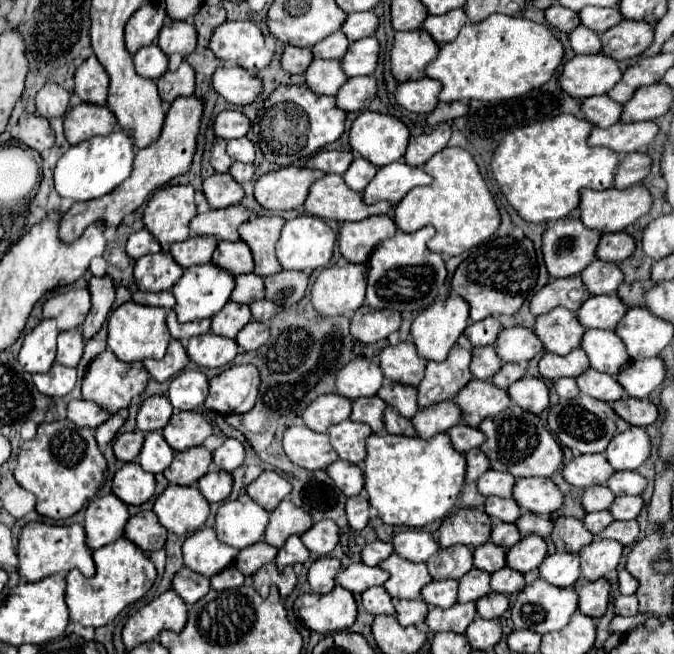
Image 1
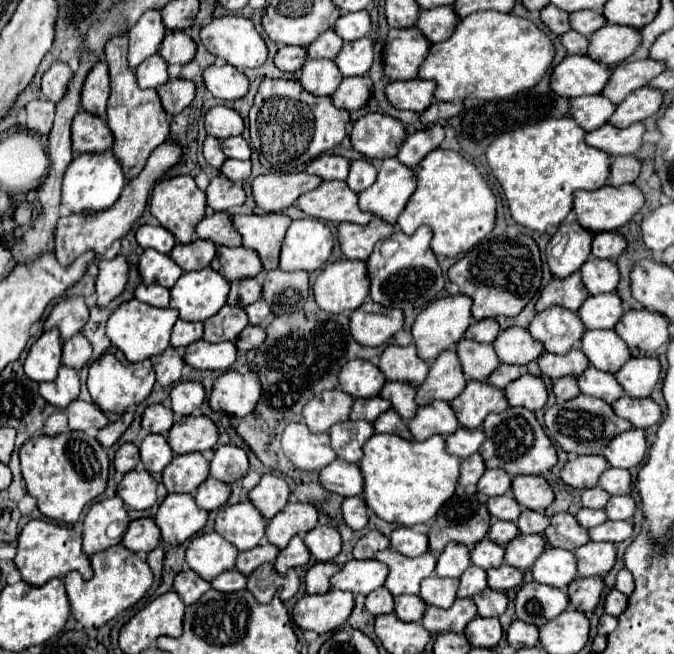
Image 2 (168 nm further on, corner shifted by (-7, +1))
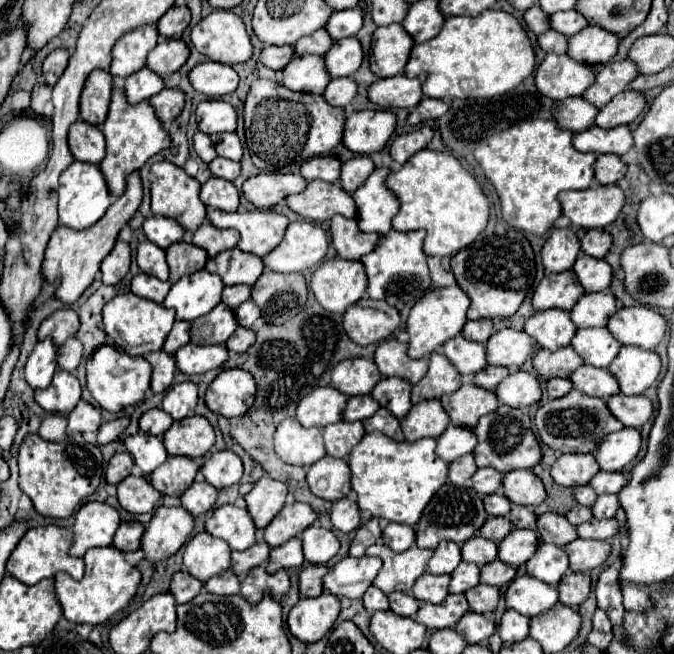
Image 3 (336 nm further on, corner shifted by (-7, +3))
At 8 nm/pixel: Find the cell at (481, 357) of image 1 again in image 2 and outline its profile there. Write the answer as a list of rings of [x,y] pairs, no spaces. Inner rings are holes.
[[[460,339],[460,343],[456,343],[456,353],[462,363],[462,371],[466,379],[486,381],[488,375],[500,365],[494,347],[486,343]]]

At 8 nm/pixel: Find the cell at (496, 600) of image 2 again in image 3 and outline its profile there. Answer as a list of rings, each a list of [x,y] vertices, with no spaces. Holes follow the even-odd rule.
[[[476,585],[472,589],[468,589],[466,599],[470,603],[470,609],[476,613],[494,613],[498,599],[500,599],[500,591],[498,587],[490,587],[490,585]]]

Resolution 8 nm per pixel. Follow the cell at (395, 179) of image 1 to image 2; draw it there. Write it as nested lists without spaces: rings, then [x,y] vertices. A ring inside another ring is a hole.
[[[396,157],[384,159],[374,185],[358,195],[360,209],[396,225],[402,207],[416,189],[416,175],[412,169],[404,167]]]

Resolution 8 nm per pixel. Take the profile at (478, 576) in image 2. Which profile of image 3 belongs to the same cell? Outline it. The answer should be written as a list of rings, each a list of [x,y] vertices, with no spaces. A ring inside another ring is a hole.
[[[462,561],[456,571],[452,573],[452,581],[450,581],[450,593],[466,593],[468,589],[476,587],[480,583],[480,567],[474,563],[466,563]]]

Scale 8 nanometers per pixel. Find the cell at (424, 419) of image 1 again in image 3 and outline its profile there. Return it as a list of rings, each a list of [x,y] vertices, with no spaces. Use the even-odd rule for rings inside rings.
[[[426,399],[412,405],[410,413],[402,421],[402,431],[406,441],[418,441],[422,437],[438,439],[446,427],[450,425],[450,417],[438,399]]]

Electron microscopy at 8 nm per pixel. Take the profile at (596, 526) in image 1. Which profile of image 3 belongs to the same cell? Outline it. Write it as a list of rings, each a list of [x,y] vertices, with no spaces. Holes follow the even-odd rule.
[[[576,505],[576,507],[572,507],[572,509],[566,513],[566,519],[568,519],[572,525],[582,525],[582,523],[594,519],[594,515],[592,515],[592,509],[590,509],[590,507]]]

